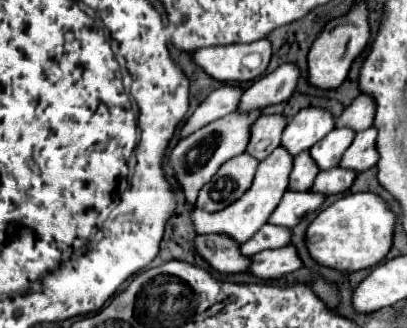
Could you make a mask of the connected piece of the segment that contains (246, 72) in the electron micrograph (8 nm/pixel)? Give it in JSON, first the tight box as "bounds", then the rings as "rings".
{"bounds":[191,39,271,83],"rings":[[[259,39],[253,43],[235,43],[227,47],[207,47],[191,53],[193,63],[205,71],[209,77],[221,83],[247,83],[265,73],[271,59],[271,43],[267,39]]]}

